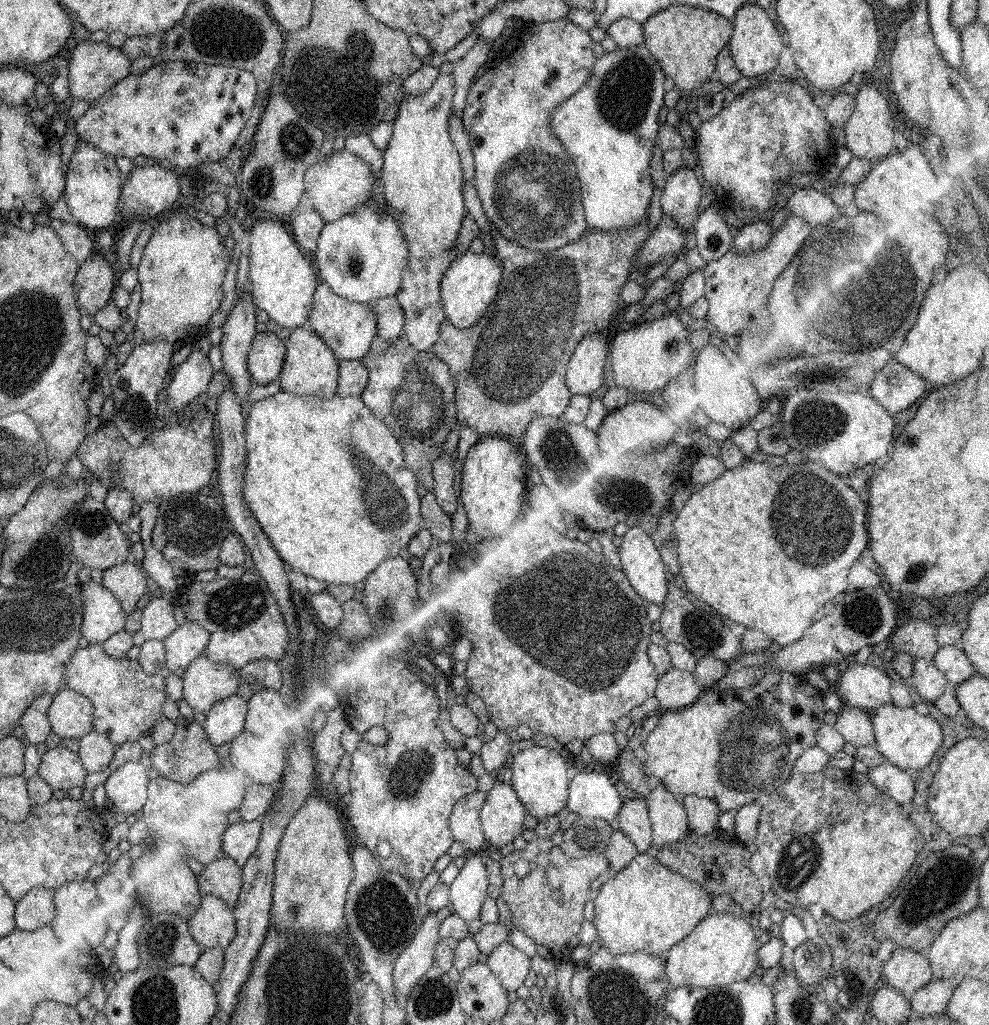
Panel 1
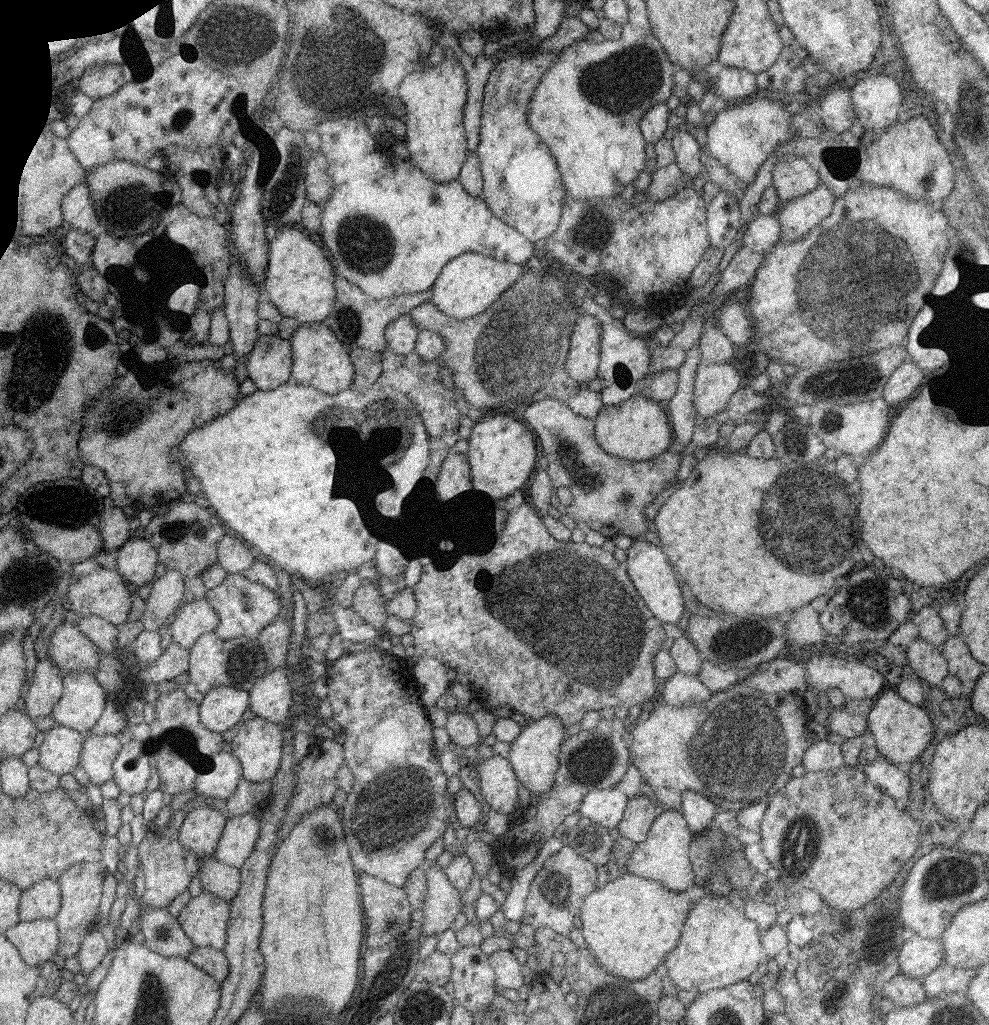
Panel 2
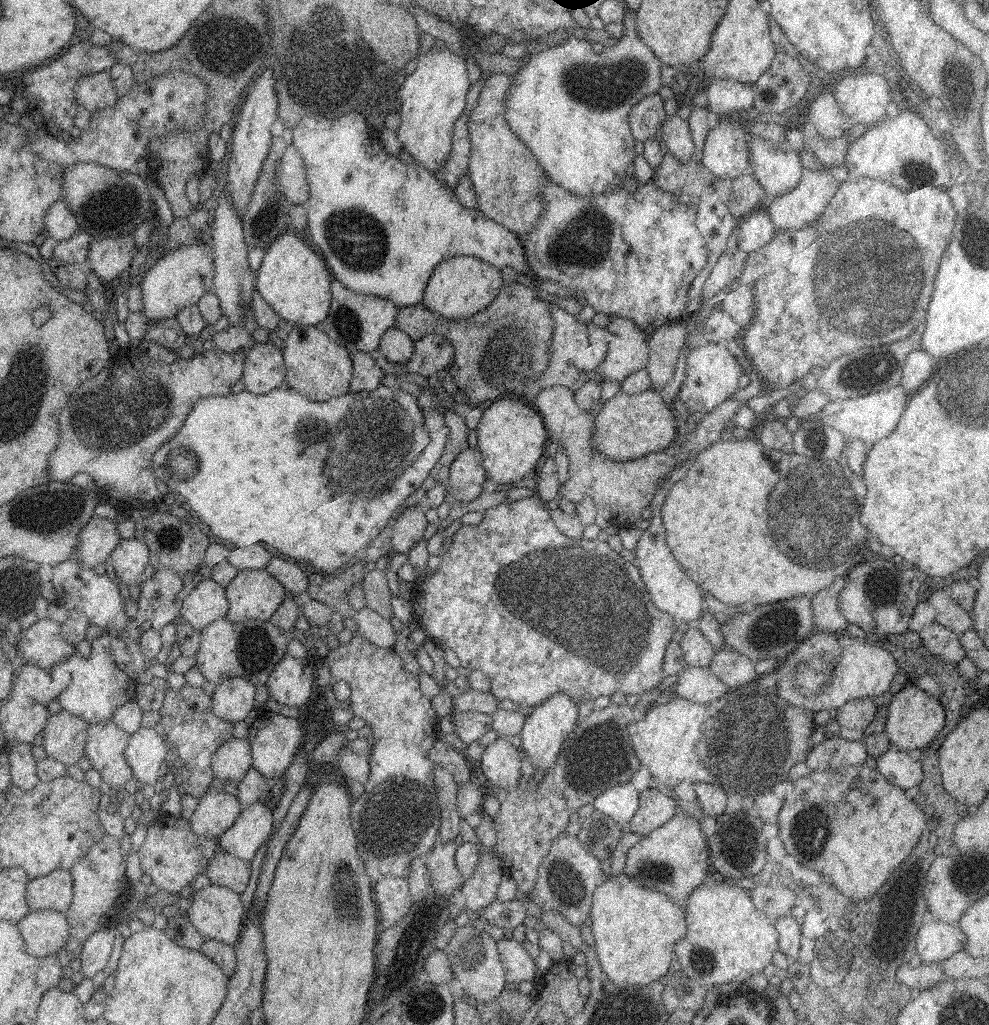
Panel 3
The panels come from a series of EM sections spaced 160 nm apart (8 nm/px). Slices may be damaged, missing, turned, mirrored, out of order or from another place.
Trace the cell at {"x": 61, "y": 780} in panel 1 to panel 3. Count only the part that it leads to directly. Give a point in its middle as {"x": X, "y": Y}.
{"x": 64, "y": 741}

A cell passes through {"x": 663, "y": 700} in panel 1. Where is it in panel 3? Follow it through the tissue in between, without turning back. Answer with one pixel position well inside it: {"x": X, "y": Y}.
{"x": 697, "y": 686}

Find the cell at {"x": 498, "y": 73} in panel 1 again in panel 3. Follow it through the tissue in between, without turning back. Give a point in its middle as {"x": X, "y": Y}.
{"x": 505, "y": 173}

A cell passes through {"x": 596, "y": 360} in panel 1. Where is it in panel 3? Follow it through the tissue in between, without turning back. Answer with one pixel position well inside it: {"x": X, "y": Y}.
{"x": 570, "y": 344}

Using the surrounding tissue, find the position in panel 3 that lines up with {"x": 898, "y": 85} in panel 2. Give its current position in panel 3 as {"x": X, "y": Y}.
{"x": 889, "y": 90}

